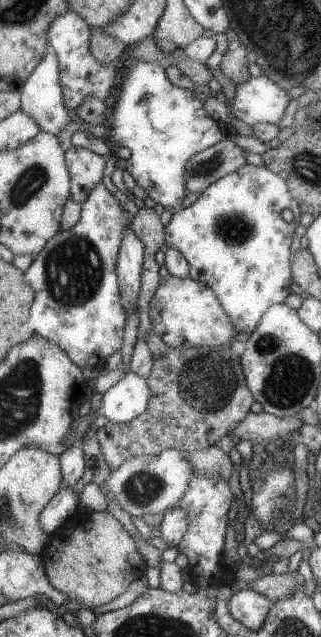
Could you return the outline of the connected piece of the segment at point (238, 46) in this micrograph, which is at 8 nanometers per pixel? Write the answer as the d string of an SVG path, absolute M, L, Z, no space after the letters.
M228 27L224 33L227 49L221 57L219 68L235 85L245 83L250 78L247 71L248 63L244 57L247 51L232 28Z

